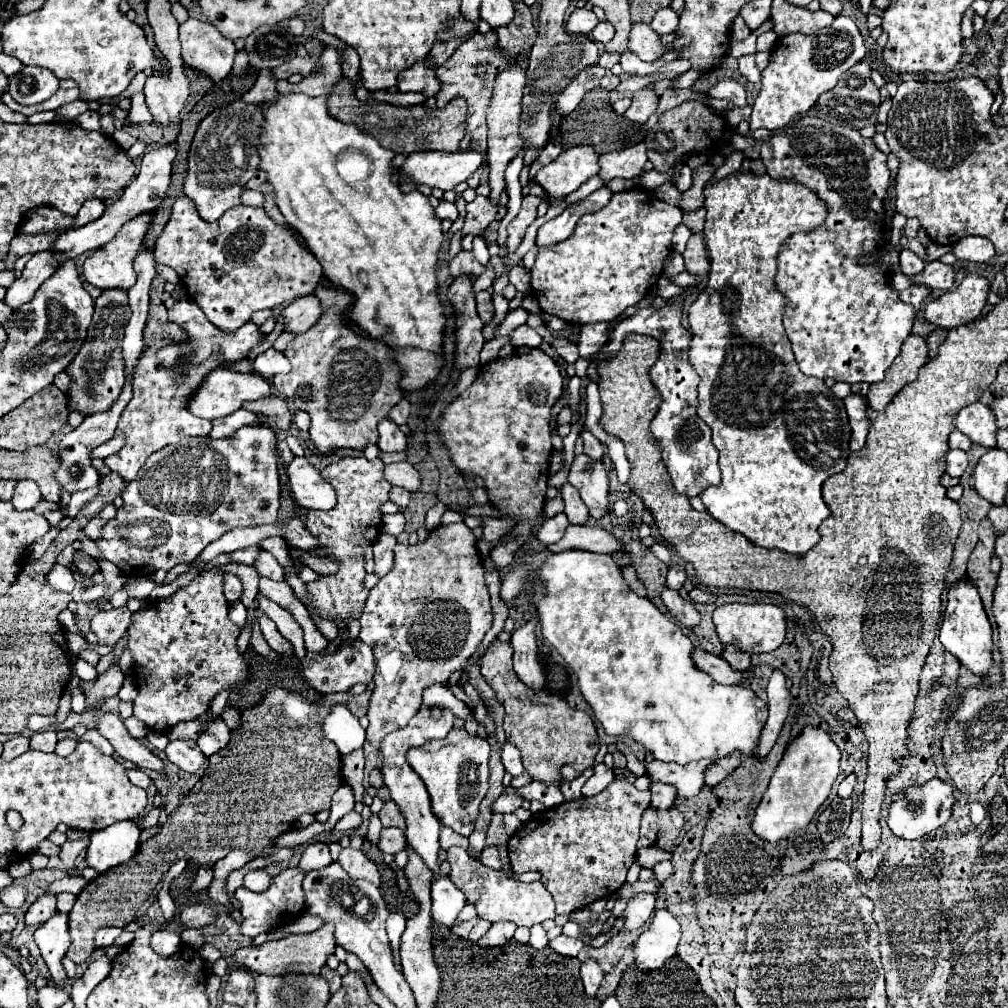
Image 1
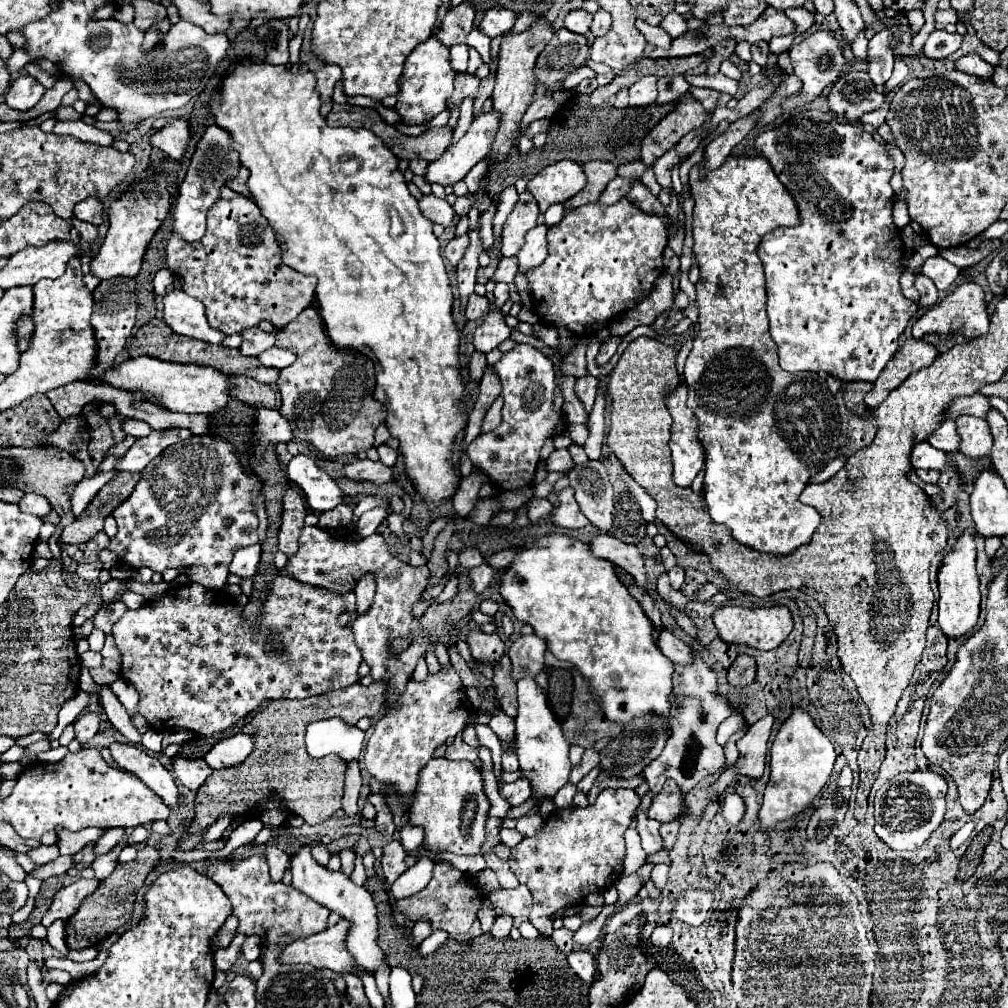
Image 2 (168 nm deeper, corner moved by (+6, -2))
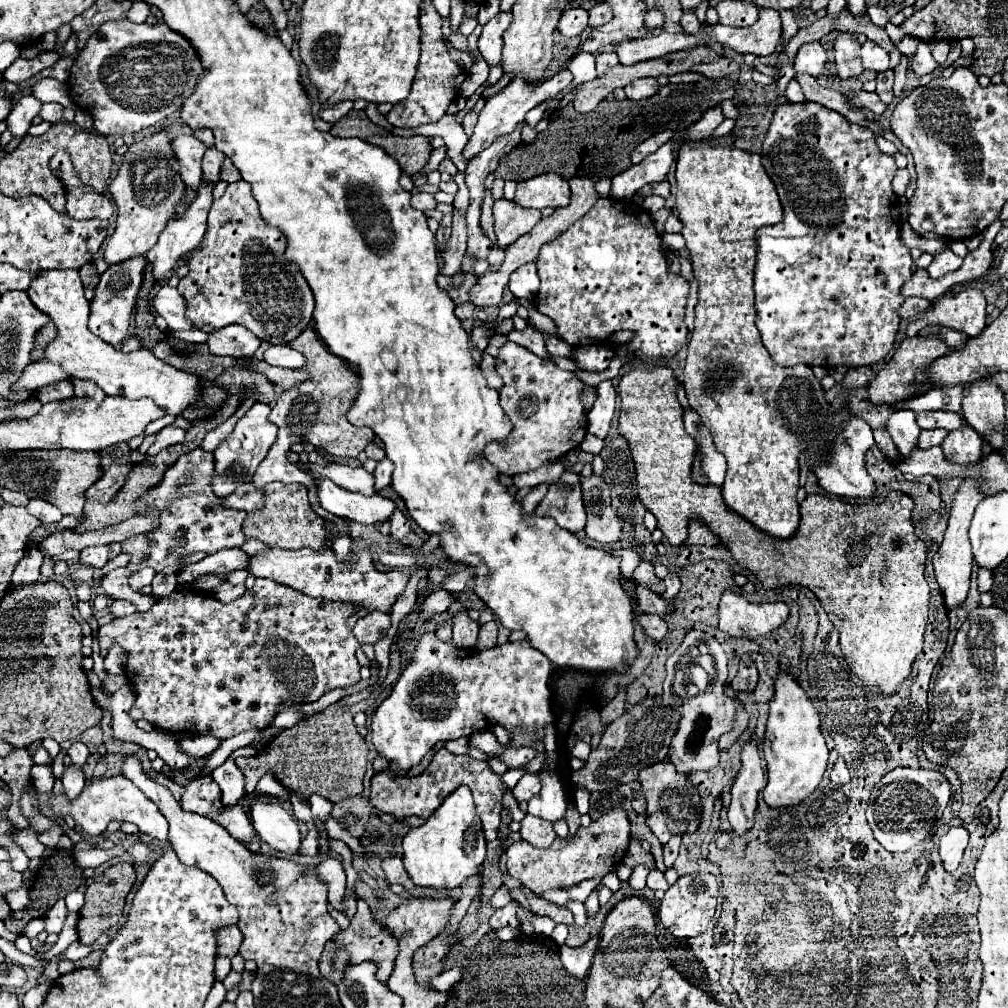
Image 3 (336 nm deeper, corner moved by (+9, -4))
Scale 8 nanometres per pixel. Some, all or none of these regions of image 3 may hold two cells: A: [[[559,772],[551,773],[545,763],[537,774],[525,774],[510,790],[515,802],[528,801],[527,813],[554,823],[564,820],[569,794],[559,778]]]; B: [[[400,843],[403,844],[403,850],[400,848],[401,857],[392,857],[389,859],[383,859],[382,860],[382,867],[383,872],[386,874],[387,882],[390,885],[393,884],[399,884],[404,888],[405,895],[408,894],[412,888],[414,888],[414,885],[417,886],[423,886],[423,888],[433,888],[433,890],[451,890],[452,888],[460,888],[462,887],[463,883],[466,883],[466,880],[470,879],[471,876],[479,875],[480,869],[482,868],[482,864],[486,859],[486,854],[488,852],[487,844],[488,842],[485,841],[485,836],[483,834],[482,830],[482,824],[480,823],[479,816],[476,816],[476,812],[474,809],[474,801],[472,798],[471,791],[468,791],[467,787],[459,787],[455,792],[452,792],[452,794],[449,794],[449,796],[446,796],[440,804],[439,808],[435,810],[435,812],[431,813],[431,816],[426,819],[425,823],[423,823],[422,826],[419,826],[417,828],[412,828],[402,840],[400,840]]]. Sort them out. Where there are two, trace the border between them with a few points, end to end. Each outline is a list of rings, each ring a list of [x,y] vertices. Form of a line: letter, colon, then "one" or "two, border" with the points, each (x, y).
A: two, border (538, 774), (541, 780), (540, 790), (528, 801)
B: two, border (401, 856), (403, 867), (414, 884)

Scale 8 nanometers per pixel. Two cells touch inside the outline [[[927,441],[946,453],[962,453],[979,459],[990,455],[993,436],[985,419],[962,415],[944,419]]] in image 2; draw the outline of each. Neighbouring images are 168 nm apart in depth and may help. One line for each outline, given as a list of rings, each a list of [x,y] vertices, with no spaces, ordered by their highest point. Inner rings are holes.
[[[970,415],[955,418],[961,442],[959,453],[979,459],[989,456],[993,445],[993,436],[985,419]]]
[[[951,417],[944,419],[938,430],[935,430],[927,441],[938,450],[943,450],[946,453],[959,453],[961,439],[955,419]]]

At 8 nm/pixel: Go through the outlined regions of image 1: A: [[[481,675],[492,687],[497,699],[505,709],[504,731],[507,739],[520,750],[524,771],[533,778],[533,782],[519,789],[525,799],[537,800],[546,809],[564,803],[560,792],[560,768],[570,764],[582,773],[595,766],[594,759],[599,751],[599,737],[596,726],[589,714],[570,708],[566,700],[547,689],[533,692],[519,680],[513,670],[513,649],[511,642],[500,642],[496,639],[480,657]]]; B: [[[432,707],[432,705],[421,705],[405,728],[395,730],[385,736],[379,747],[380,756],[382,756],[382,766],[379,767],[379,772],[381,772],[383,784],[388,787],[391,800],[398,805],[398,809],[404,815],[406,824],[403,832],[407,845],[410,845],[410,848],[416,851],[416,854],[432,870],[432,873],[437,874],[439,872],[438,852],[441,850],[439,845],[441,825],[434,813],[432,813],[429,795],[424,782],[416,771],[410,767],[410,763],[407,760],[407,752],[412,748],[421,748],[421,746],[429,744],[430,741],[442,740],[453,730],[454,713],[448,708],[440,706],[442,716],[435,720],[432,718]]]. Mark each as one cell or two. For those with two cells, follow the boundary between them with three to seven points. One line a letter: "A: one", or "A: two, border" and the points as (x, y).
A: two, border (533, 781), (539, 780), (556, 783), (559, 786)
B: one

